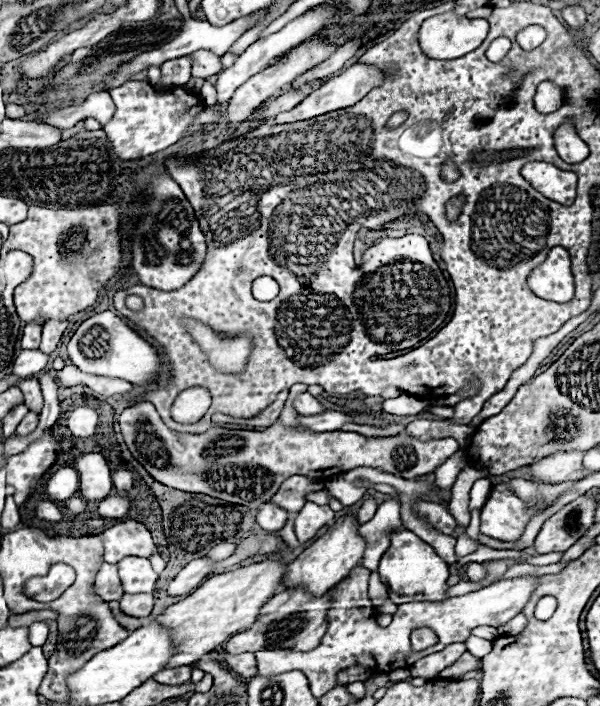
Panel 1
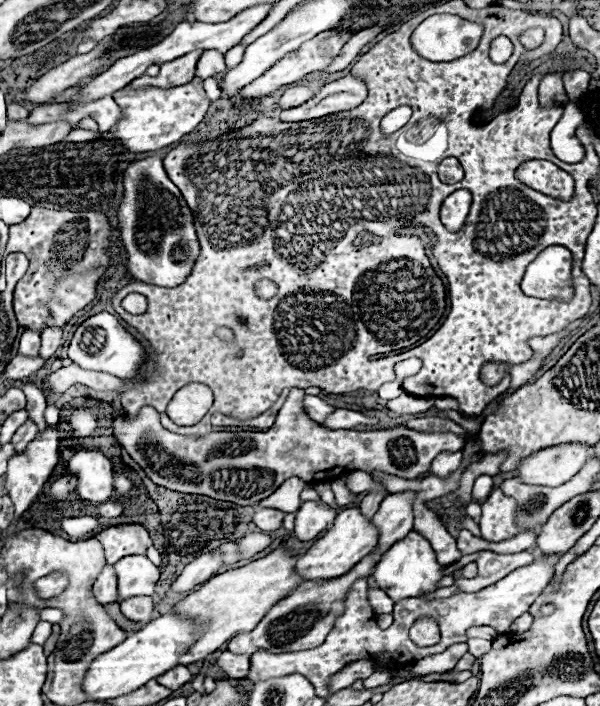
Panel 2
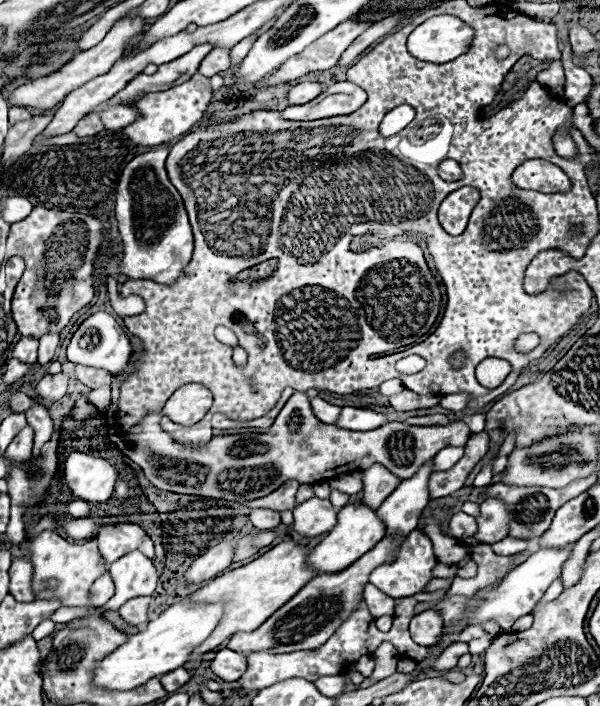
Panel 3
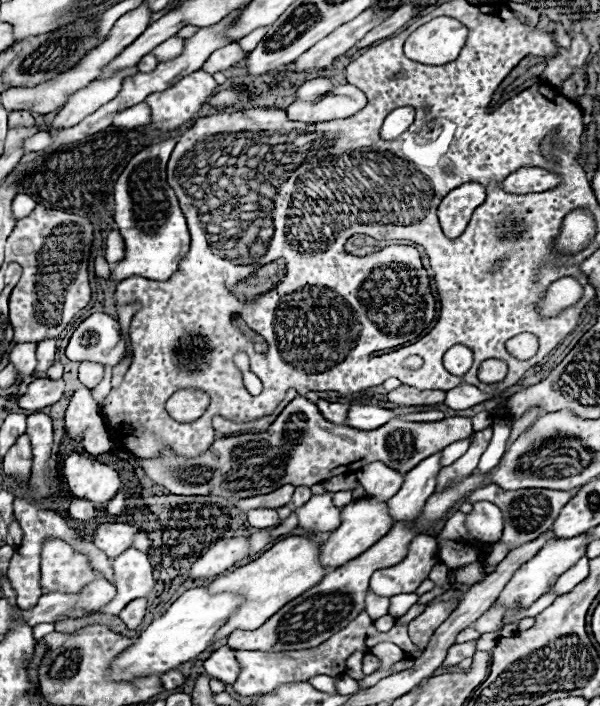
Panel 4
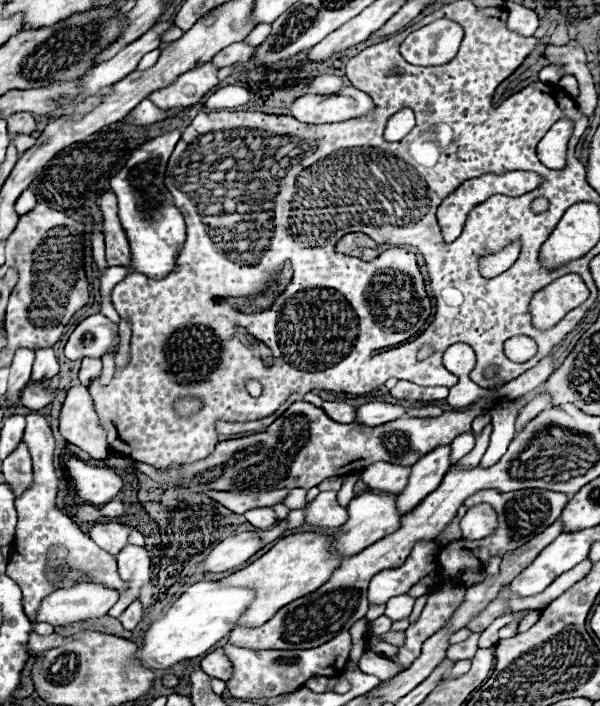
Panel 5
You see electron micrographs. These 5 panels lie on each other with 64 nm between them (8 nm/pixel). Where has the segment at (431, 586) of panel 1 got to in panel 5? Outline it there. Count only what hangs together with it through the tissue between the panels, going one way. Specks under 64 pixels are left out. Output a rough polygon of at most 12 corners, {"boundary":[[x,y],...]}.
{"boundary":[[420,540],[406,562],[370,580],[368,600],[406,594],[438,566],[438,544]]}

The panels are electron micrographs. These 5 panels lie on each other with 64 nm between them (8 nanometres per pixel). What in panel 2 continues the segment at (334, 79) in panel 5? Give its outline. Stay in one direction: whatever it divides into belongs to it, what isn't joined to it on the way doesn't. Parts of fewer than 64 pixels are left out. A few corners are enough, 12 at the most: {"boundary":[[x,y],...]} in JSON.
{"boundary":[[292,86],[278,102],[278,108],[292,108],[314,96],[308,86]]}

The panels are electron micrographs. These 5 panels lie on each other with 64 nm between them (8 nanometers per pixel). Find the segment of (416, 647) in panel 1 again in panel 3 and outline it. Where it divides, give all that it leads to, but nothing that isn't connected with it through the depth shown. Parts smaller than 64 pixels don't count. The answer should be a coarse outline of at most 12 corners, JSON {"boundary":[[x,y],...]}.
{"boundary":[[420,612],[410,622],[412,640],[434,646],[442,634],[440,614]]}

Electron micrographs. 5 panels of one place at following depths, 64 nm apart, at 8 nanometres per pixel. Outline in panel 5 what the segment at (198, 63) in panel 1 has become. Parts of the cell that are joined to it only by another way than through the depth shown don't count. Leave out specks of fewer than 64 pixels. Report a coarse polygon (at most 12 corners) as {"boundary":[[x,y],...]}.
{"boundary":[[230,44],[210,62],[220,70],[250,60],[256,48]]}

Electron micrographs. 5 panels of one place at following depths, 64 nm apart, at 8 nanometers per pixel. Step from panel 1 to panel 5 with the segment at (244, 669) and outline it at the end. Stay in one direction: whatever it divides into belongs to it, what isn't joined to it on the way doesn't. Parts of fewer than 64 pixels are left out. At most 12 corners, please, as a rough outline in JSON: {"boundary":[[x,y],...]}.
{"boundary":[[222,648],[210,652],[200,668],[218,680],[232,678],[232,662]]}

